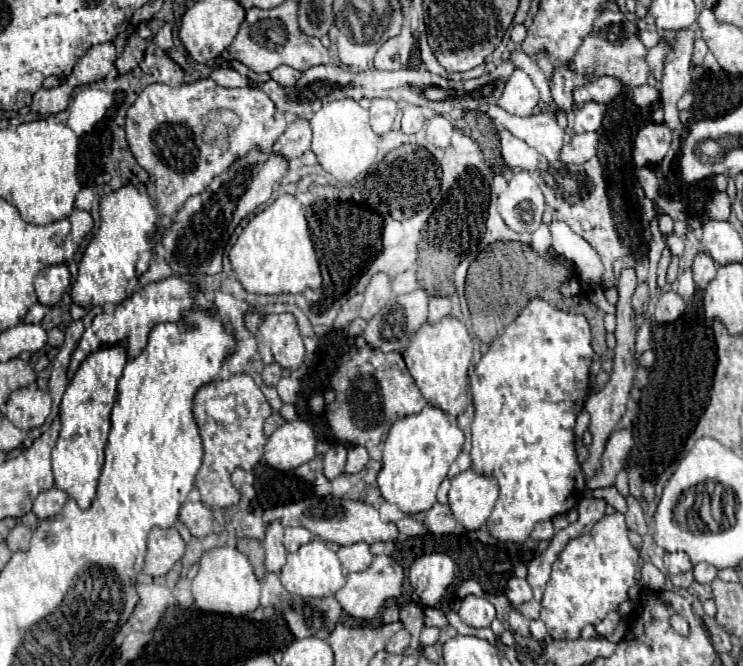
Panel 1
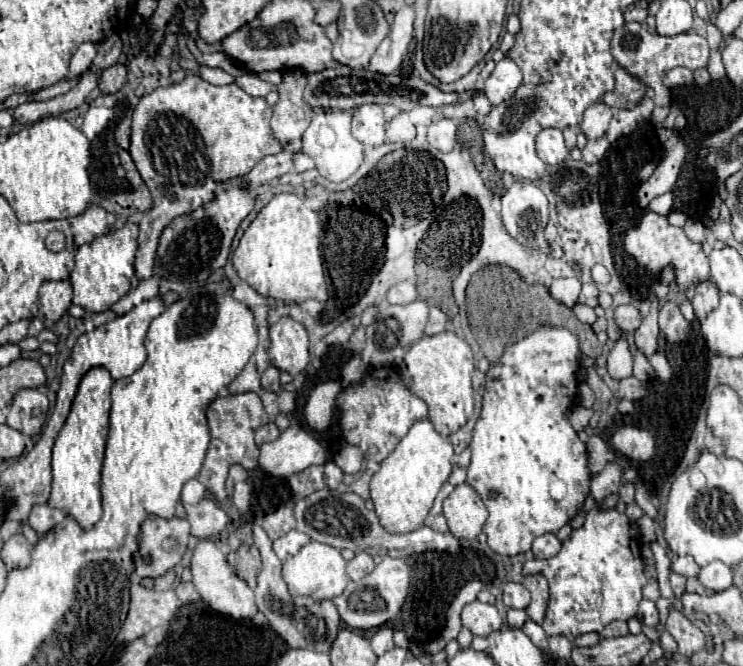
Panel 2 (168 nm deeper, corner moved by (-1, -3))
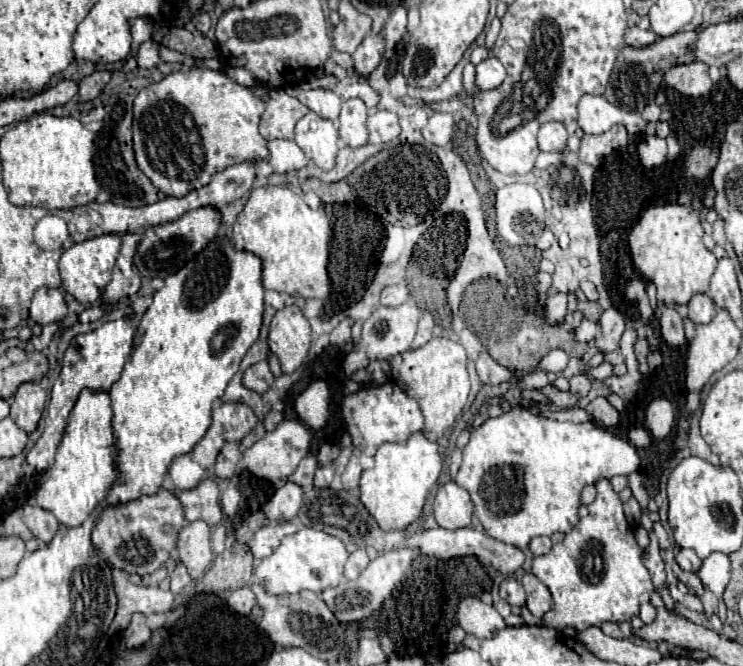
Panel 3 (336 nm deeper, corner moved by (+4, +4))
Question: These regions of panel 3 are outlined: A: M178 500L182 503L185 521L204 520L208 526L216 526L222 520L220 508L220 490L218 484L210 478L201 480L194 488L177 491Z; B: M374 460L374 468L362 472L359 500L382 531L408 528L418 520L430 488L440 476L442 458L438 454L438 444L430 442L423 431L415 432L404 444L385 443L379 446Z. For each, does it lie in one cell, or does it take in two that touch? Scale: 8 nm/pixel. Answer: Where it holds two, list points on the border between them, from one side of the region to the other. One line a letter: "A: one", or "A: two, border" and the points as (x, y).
A: one
B: one

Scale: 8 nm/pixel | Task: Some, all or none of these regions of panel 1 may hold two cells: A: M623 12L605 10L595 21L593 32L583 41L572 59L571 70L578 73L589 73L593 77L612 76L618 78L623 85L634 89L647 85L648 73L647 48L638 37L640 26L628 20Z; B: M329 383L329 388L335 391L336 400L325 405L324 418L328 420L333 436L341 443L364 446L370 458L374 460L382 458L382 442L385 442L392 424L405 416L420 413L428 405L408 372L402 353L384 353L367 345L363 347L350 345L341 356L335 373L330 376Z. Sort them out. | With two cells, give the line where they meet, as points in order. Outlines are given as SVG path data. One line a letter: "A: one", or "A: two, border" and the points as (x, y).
A: one
B: one

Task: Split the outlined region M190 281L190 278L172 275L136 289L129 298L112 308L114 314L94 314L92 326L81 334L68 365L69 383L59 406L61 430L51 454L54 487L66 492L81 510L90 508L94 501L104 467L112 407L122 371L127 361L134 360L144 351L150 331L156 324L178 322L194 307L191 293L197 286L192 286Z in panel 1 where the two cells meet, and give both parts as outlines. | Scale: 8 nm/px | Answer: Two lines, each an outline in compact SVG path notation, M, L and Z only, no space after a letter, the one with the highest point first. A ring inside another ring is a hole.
M172 275L170 278L161 280L161 282L154 282L143 288L136 289L129 298L112 308L114 314L106 314L106 312L102 312L98 316L94 314L92 326L86 328L85 332L81 334L77 348L72 353L67 370L67 380L69 381L74 377L74 373L78 370L80 363L88 355L105 346L121 346L126 344L127 361L134 360L134 358L140 356L140 353L146 348L150 331L156 324L178 322L181 316L185 316L185 313L190 311L191 307L194 307L195 301L191 293L197 286L192 286L190 281L192 281L190 278Z
M126 344L105 346L88 355L69 380L59 406L61 430L51 454L54 487L66 492L81 510L92 505L104 467L116 387L127 363L126 348Z

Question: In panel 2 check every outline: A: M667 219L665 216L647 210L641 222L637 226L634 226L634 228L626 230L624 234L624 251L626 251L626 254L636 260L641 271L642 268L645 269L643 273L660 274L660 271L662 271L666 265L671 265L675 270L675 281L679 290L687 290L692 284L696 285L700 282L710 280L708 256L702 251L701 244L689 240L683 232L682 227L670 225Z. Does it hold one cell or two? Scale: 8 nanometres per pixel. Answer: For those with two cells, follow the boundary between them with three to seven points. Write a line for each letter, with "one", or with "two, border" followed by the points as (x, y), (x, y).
A: one

